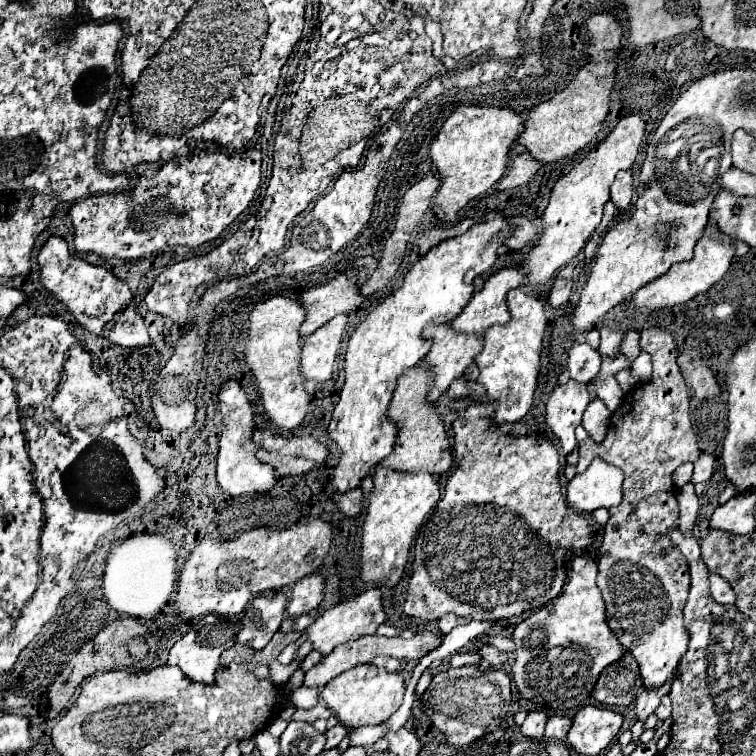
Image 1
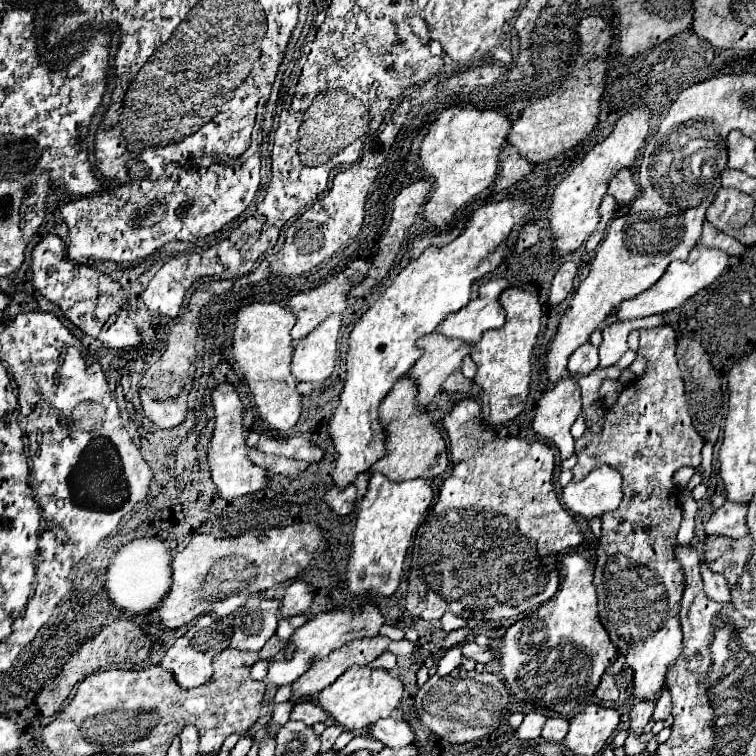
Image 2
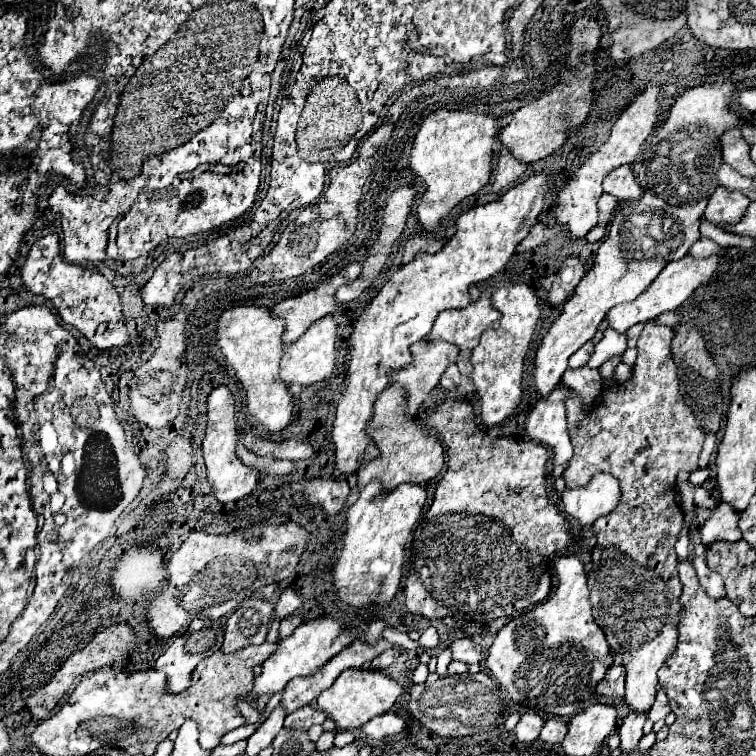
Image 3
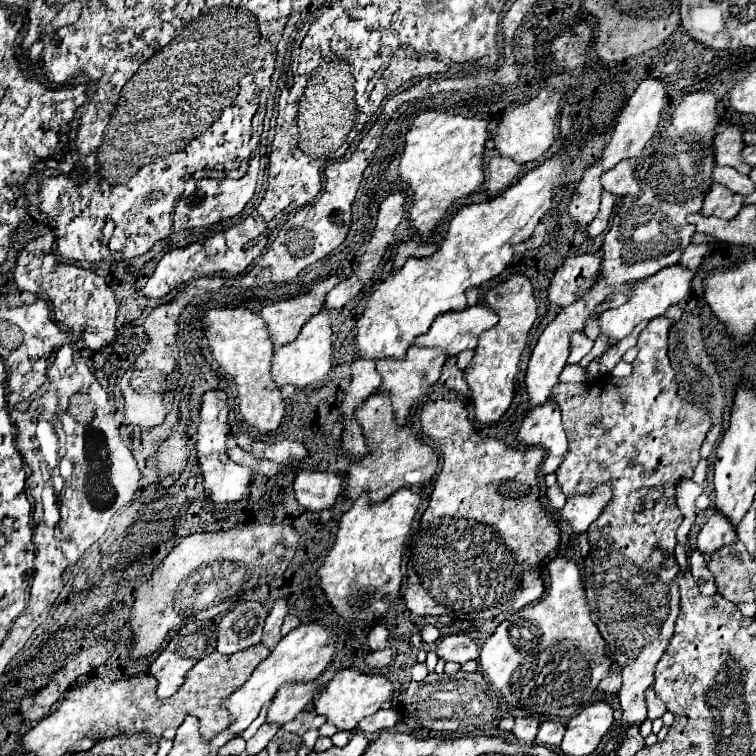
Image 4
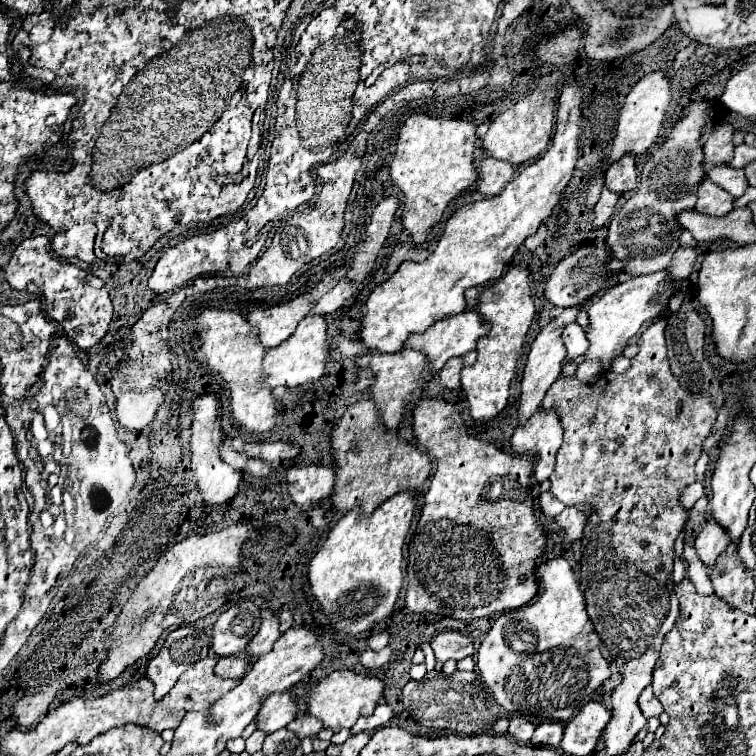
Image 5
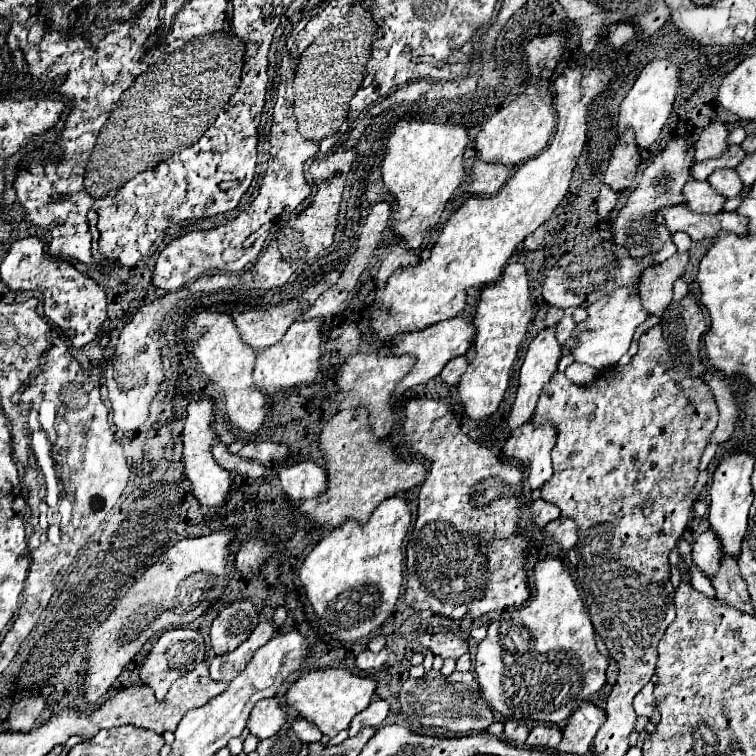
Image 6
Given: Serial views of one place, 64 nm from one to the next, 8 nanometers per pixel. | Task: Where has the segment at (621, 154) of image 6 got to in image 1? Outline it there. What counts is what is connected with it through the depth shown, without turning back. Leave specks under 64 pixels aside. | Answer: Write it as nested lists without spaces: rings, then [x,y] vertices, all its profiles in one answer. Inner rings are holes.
[[[630,170],[618,172],[616,180],[612,182],[612,188],[610,188],[610,200],[616,204],[616,208],[628,210],[632,196],[634,196],[634,180],[632,180]]]

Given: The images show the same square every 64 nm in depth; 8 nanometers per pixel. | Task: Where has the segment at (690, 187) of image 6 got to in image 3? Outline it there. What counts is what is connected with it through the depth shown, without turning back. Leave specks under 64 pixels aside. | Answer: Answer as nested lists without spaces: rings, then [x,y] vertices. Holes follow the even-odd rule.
[[[718,186],[716,192],[712,194],[712,198],[708,200],[704,218],[714,224],[726,224],[726,222],[732,224],[744,216],[748,204],[750,204],[750,200],[742,192],[730,192],[728,188]]]

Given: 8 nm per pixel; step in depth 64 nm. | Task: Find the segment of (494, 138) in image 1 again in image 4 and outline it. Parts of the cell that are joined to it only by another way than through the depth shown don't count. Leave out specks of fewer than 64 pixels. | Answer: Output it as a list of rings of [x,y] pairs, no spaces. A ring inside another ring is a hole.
[[[422,112],[412,120],[412,126],[404,138],[404,152],[400,154],[398,176],[412,190],[410,196],[410,226],[420,238],[428,238],[454,204],[456,198],[474,192],[484,182],[482,152],[484,142],[490,138],[486,120],[464,118],[442,112]]]

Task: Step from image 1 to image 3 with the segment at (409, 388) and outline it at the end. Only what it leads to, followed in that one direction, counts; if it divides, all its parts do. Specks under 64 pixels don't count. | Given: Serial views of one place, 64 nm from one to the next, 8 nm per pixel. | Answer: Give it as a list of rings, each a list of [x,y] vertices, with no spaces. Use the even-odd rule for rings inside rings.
[[[398,384],[388,386],[374,404],[374,418],[368,422],[368,436],[380,450],[380,456],[362,464],[360,470],[356,470],[356,482],[358,488],[362,490],[366,484],[372,480],[378,480],[384,490],[392,490],[398,484],[410,482],[410,484],[420,484],[424,486],[432,478],[440,474],[444,468],[444,448],[440,442],[430,436],[430,432],[420,430],[420,426],[404,416],[404,390]]]

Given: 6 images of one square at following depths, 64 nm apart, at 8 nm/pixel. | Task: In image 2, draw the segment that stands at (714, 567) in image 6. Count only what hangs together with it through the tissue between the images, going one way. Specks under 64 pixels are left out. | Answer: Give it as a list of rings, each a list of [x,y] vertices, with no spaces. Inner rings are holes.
[[[724,502],[706,522],[704,532],[706,536],[746,536],[748,528],[746,528],[746,510],[748,504],[736,504],[736,502]]]

